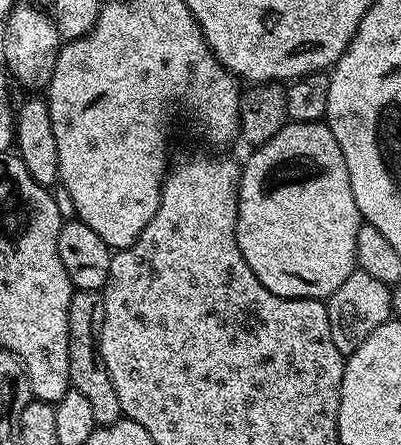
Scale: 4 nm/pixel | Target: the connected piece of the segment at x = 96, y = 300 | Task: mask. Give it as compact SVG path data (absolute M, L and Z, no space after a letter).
M75 291L72 294L69 301L69 377L73 390L82 393L89 401L96 424L101 427L124 418L121 401L117 401L117 389L113 389L113 381L99 348L104 321L105 301L100 292Z

